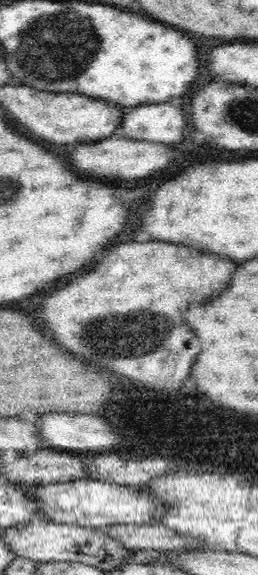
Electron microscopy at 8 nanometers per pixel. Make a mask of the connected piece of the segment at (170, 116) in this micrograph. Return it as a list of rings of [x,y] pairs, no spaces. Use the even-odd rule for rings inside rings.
[[[174,103],[142,104],[126,109],[122,123],[114,136],[118,138],[135,138],[136,141],[164,142],[174,144],[182,141],[186,135],[186,113],[184,107],[174,107]]]

